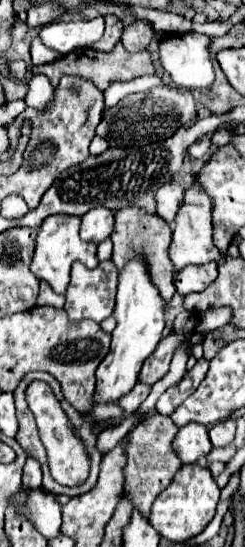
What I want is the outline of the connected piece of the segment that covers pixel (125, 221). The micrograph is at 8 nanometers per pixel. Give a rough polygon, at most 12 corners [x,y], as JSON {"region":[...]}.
{"region":[[141,207],[115,213],[113,261],[141,253],[165,301],[175,293],[171,229]]}

